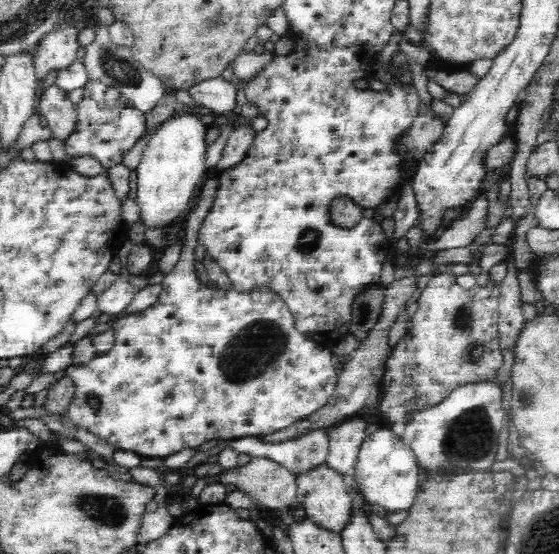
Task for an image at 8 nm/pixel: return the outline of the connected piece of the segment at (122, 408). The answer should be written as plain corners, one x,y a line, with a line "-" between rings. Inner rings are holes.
215,173
209,180
205,180
197,206
191,212
189,220
187,220
187,236
182,244
179,260
177,264
164,275
162,282
162,291
157,301
137,313
129,313
119,317
111,326
114,332
115,344
102,355
96,355
89,362
80,365
69,365
65,369
65,374
72,378
74,384
74,393
71,402
69,403
66,415
75,426
85,428
87,432
105,440
107,444
113,446
113,450
123,450
123,452
134,452
141,458
161,458
165,459
171,454
175,454
185,448
196,448
209,440
231,440
245,437
260,437
265,436
304,420
307,416
311,416
313,412
317,412
319,408
323,408
325,404
331,400
337,386
337,370
335,370
335,355
331,351
330,345
320,345
318,342
309,339
304,334
301,334
294,325
294,318
287,306
287,303
281,299
281,295
269,289
265,285
259,285
252,290
239,292
235,289
218,289
217,287
208,287
207,284
202,284
195,269
195,252
197,251
198,232
201,228
205,216
207,216
215,194
219,188
219,174
-
89,400
97,400
97,408
91,406

